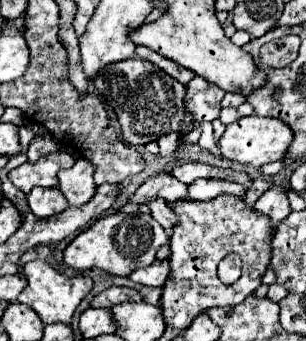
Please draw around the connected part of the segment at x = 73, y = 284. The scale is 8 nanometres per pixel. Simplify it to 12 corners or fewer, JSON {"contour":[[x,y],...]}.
{"contour":[[30,261],[18,301],[44,325],[72,321],[92,289],[90,277],[66,277]]}

